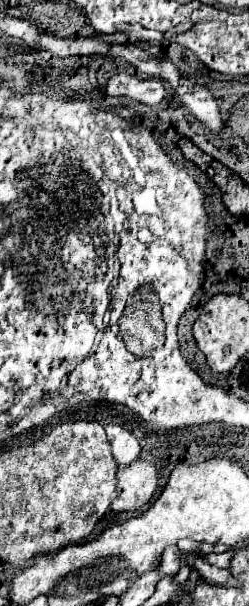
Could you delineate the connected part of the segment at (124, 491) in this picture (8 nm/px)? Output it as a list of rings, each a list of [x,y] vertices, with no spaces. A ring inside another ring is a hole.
[[[135,461],[127,467],[119,469],[117,475],[119,497],[113,501],[109,513],[123,513],[123,511],[137,511],[143,507],[157,491],[159,473],[157,465],[151,461]]]

